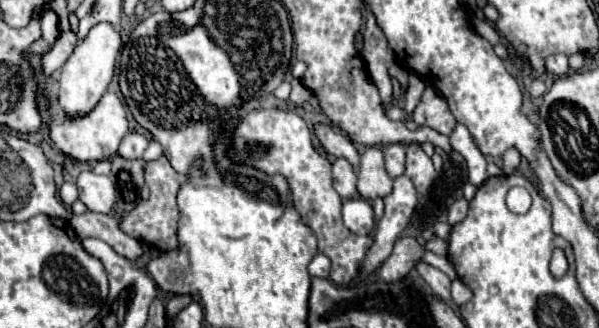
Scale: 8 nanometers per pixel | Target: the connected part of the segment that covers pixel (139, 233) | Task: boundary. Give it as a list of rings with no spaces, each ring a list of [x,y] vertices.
[[[163,154],[157,160],[147,162],[145,166],[145,184],[151,188],[151,196],[149,200],[137,204],[129,216],[123,216],[123,220],[119,222],[119,228],[123,232],[127,232],[129,236],[133,236],[139,242],[145,242],[153,248],[157,248],[159,252],[167,252],[167,250],[175,250],[177,248],[177,222],[179,222],[179,208],[177,208],[177,192],[181,188],[181,184],[189,180],[189,176],[175,172],[175,168],[169,164],[167,156]]]

